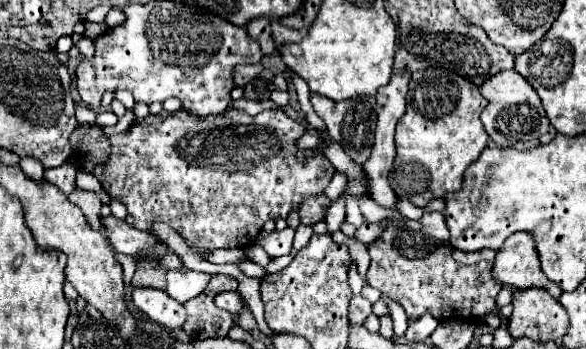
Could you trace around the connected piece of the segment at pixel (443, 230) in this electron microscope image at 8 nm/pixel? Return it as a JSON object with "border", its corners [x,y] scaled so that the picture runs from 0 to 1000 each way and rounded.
{"border":[[[725,610],[715,633],[674,633],[660,645],[657,668],[630,702],[633,759],[626,805],[688,874],[695,908],[718,908],[725,897],[742,914],[814,914],[828,897],[852,903],[845,885],[848,840],[858,811],[841,794],[841,748],[811,759],[783,759],[770,736],[766,656],[753,610]]]}

